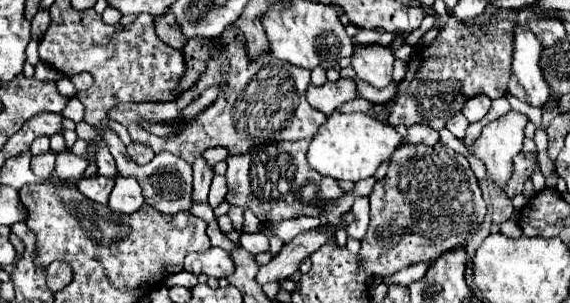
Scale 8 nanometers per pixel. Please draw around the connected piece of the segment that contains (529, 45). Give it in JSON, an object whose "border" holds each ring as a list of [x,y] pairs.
{"border":[[[514,24],[514,60],[508,92],[534,108],[544,108],[550,98],[550,88],[546,88],[538,68],[540,52],[542,44],[532,30],[528,26]]]}

